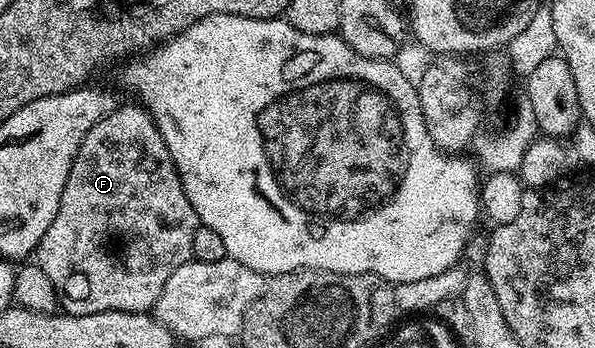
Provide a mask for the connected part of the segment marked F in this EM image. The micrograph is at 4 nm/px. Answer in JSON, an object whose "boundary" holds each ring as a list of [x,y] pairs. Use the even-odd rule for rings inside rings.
{"boundary":[[[123,103],[112,114],[101,116],[84,134],[80,150],[72,162],[64,194],[60,194],[60,210],[52,218],[44,238],[36,249],[36,262],[48,274],[48,282],[56,290],[63,313],[100,314],[101,312],[149,313],[164,290],[164,282],[180,266],[192,259],[192,238],[198,229],[198,215],[184,194],[172,154],[160,138],[160,130],[145,108],[137,103]]]}

